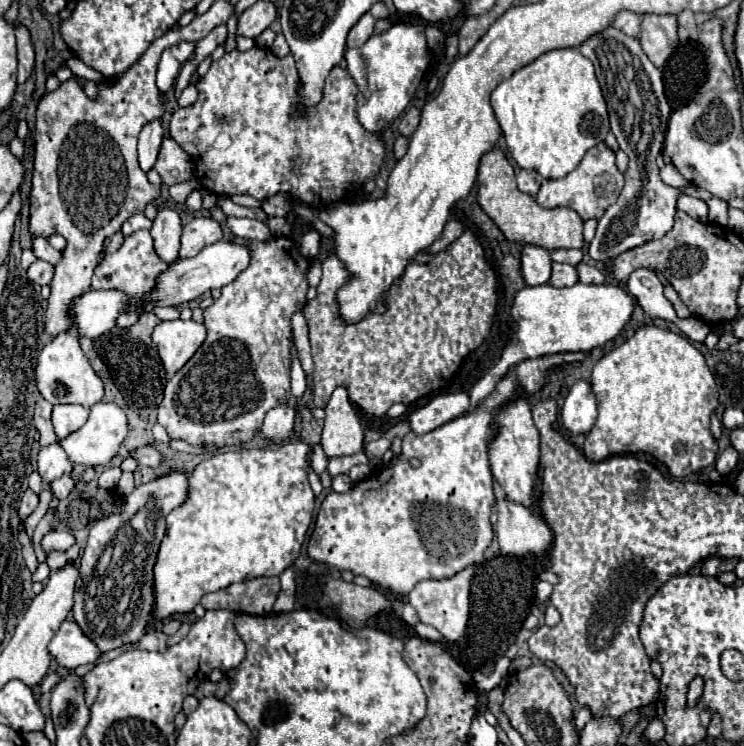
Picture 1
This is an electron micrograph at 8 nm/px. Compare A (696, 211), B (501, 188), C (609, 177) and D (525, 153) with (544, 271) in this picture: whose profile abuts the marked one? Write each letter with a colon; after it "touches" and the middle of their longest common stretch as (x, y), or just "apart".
A: apart
B: touches (536, 245)
C: apart
D: apart

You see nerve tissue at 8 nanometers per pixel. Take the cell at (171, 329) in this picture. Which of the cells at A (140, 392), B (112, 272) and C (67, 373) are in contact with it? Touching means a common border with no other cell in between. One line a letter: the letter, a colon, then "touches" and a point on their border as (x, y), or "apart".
A: touches (157, 349)
B: apart
C: apart

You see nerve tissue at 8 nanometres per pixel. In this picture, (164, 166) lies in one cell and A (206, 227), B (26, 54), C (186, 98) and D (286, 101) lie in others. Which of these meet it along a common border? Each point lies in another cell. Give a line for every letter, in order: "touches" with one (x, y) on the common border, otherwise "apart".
A: apart
B: apart
C: apart
D: touches (186, 153)

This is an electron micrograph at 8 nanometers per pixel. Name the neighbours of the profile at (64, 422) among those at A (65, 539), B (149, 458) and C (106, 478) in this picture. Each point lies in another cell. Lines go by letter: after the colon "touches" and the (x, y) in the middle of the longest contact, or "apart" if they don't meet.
A: apart
B: apart
C: apart

